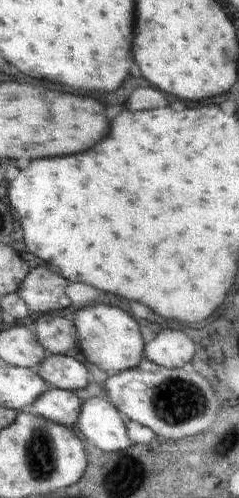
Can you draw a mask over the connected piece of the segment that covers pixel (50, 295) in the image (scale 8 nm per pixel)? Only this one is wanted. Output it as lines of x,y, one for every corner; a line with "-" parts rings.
41,265
30,269
16,292
31,312
60,313
72,304
65,291
68,283
61,274

